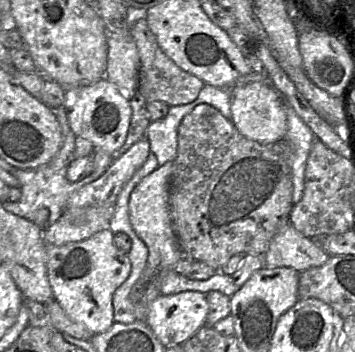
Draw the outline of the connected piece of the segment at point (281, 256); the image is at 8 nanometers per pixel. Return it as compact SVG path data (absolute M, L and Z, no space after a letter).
M287 219L278 228L263 257L266 267L289 267L301 273L323 265L330 255L319 241L303 235Z

